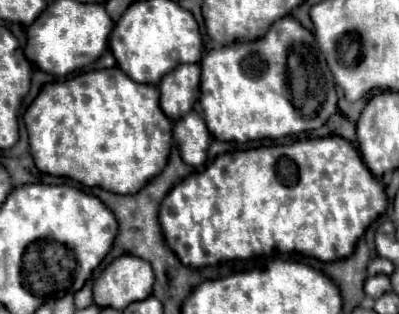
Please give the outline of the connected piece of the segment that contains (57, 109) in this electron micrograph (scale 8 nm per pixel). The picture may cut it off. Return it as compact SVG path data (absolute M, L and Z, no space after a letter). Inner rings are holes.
M118 67L86 71L66 81L42 85L24 113L24 123L34 163L42 173L70 177L82 185L98 185L112 193L138 193L164 169L170 153L172 121L160 111L160 91L154 85L140 85L128 79Z

